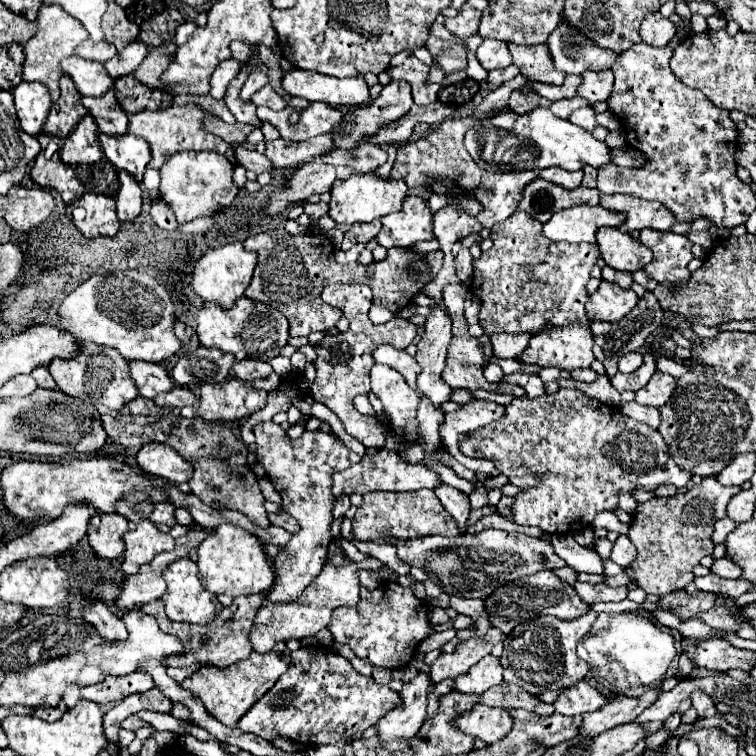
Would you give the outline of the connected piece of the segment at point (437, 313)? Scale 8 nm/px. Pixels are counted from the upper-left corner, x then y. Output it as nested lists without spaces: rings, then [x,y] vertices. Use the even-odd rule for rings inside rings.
[[[432,306],[430,316],[426,318],[426,332],[418,342],[416,360],[422,366],[418,376],[418,390],[424,394],[436,410],[444,402],[450,402],[452,388],[444,384],[442,372],[446,368],[448,346],[452,342],[452,316],[444,306]]]

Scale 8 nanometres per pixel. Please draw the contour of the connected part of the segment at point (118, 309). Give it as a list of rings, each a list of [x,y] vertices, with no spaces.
[[[114,270],[110,274],[94,274],[80,286],[76,286],[60,304],[58,310],[60,324],[66,332],[70,332],[76,340],[96,342],[104,346],[116,348],[126,360],[146,360],[146,362],[162,362],[180,350],[180,340],[174,336],[174,302],[170,300],[168,290],[150,274],[140,270]]]

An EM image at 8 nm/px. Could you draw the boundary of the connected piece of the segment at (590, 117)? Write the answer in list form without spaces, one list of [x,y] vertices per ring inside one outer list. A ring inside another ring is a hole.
[[[584,106],[584,108],[578,108],[576,112],[572,112],[570,122],[582,126],[582,128],[588,130],[588,132],[592,132],[592,130],[598,126],[598,122],[596,122],[596,112],[594,112],[592,106]]]

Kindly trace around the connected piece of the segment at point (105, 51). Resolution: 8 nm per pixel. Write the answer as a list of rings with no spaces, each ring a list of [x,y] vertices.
[[[84,40],[78,48],[76,48],[76,54],[80,58],[86,58],[86,60],[96,60],[96,62],[106,62],[108,58],[112,58],[116,54],[116,48],[108,42],[94,42],[94,40]]]

